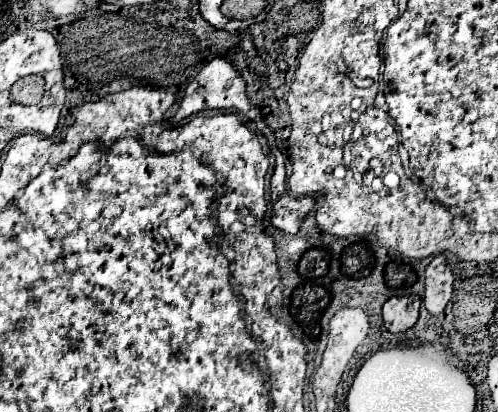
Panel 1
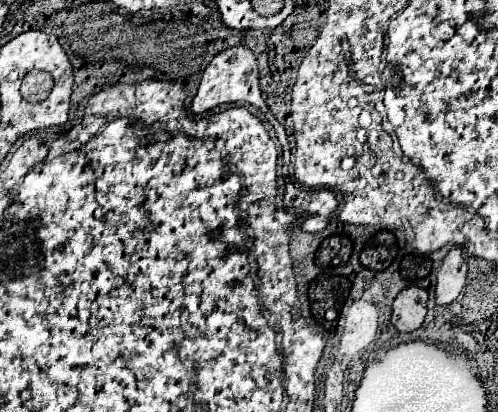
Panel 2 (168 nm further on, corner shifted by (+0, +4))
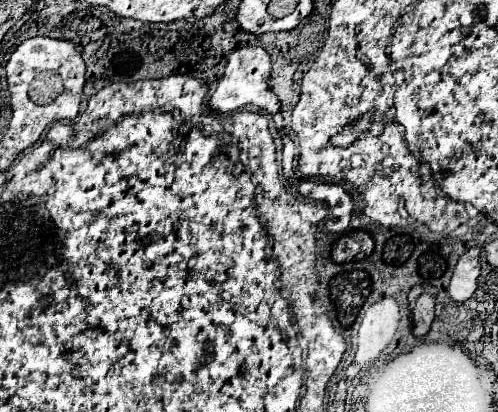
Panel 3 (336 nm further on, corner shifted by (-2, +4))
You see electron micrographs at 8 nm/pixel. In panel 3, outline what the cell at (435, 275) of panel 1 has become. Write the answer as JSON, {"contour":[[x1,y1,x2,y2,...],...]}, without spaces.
{"contour":[[474,246,466,254,460,256,456,270,454,270,454,276,452,276,452,282,450,282,450,288,448,288,452,300,464,302,476,292,478,276,480,276,480,270,482,270,480,252,482,250,478,246]]}

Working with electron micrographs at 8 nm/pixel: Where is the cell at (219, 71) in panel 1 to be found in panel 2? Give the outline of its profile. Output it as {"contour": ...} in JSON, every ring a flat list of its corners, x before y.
{"contour":[[232,46,222,50,212,58,212,62,206,66,202,72,202,80,198,86,198,92,192,100,190,112,192,114,202,114,212,108,224,106,224,104,252,104,252,106,262,106,262,94,258,86,258,66,254,54,246,46]]}

